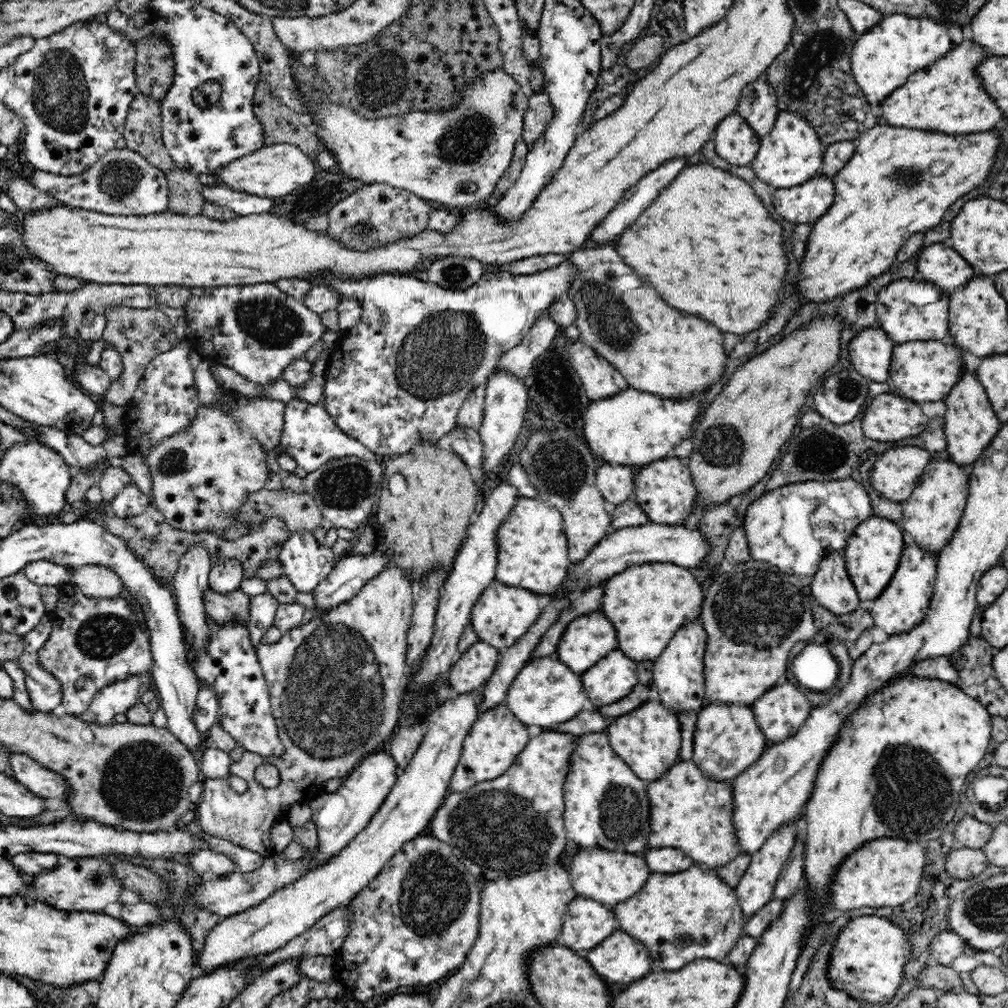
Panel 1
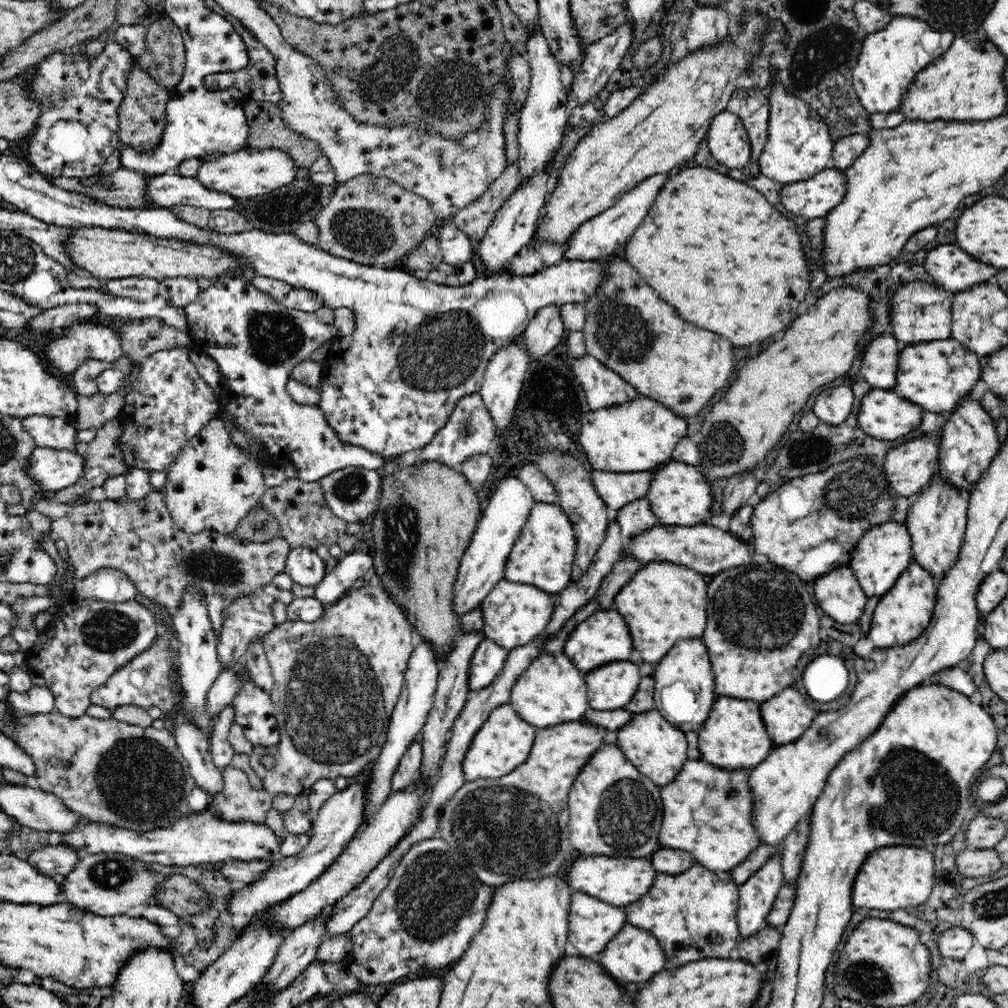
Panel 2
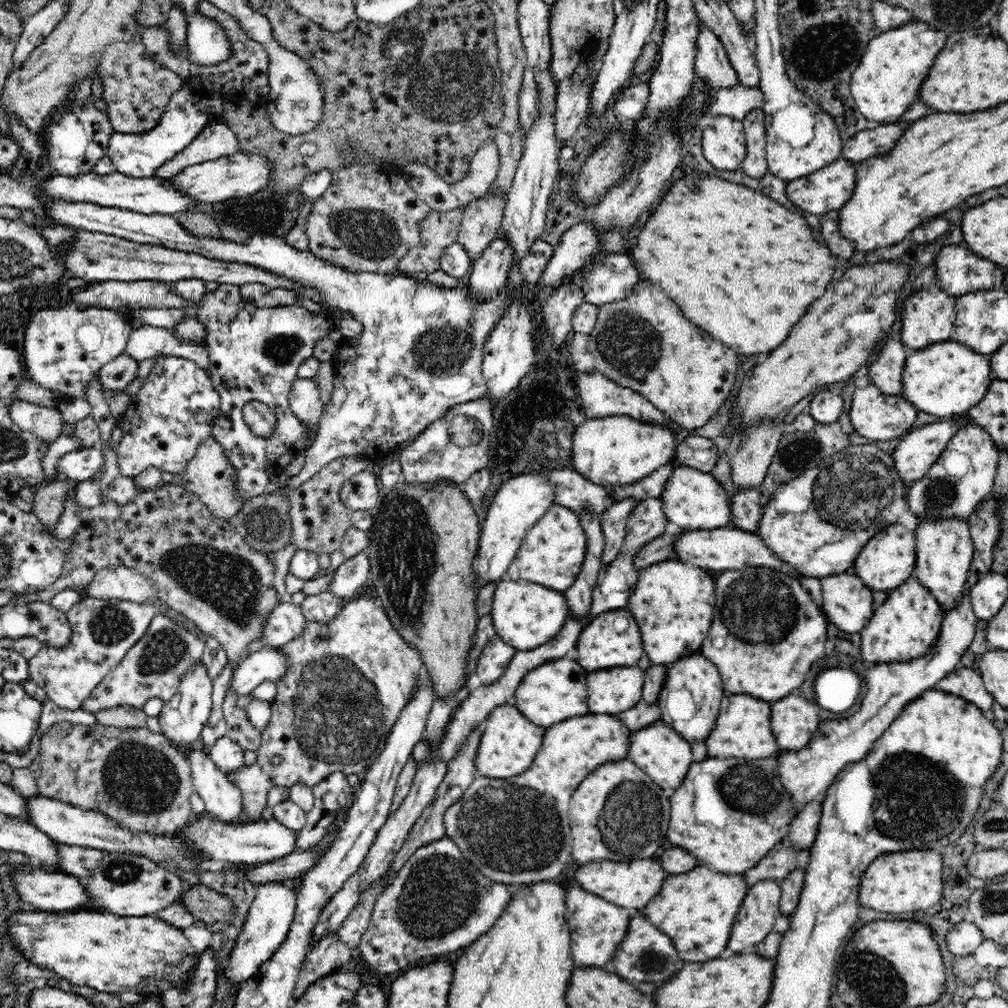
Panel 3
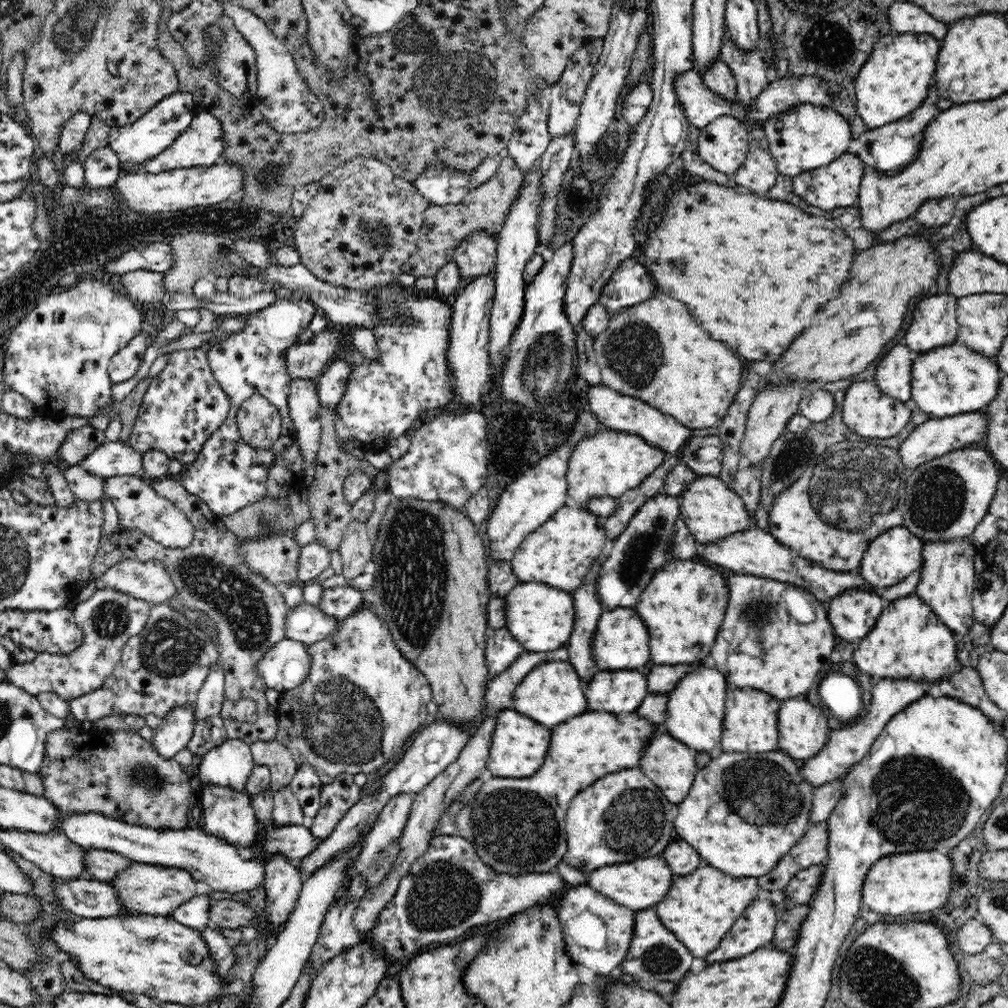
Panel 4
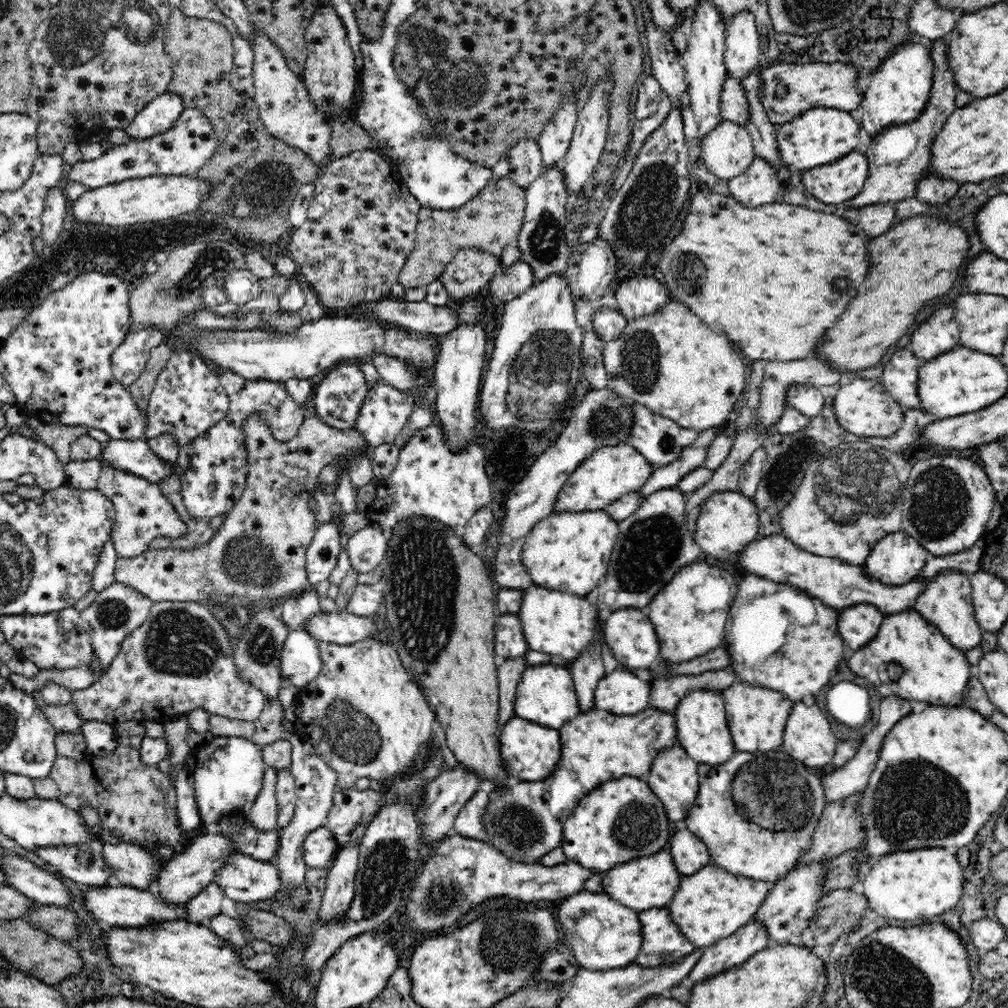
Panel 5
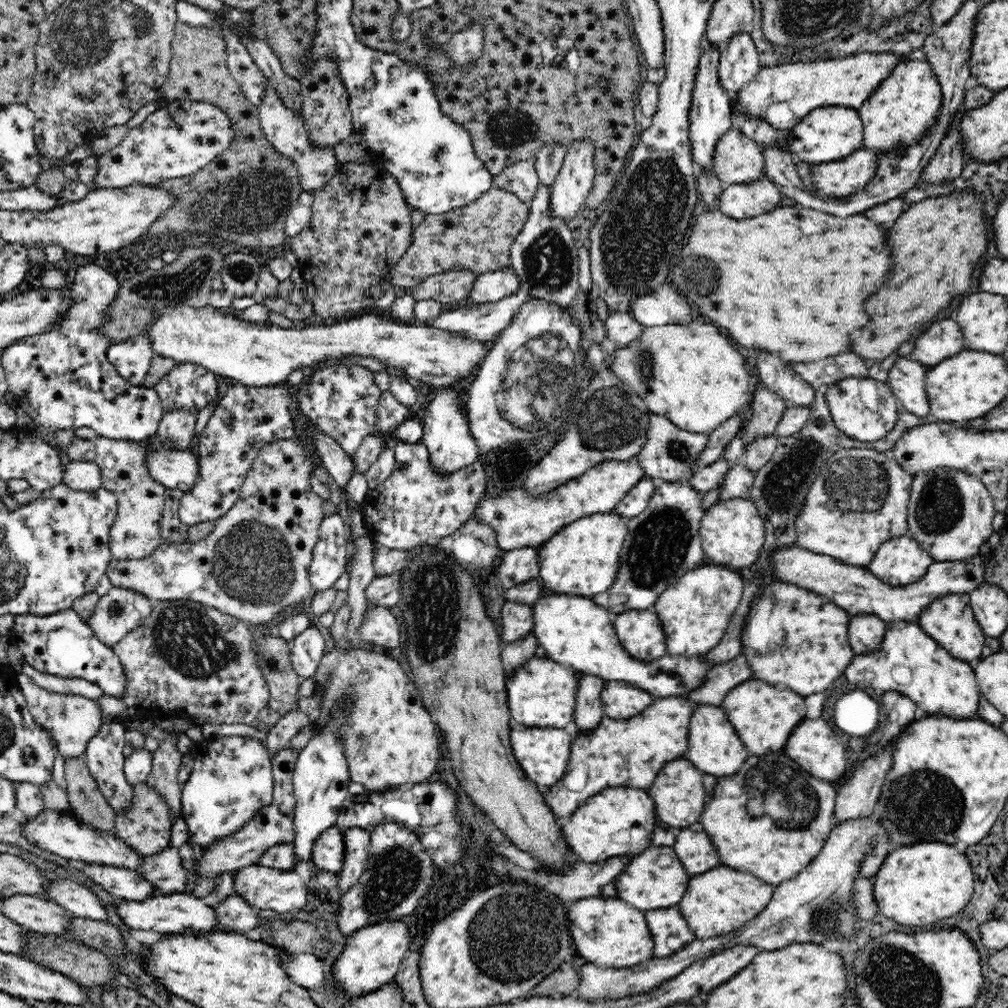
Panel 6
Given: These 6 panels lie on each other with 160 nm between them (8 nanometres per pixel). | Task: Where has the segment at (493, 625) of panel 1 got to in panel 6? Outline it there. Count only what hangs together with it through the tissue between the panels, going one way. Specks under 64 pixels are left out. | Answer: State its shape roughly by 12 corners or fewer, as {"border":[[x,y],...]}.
{"border":[[543,593],[532,632],[554,662],[686,697],[704,656],[640,662],[588,598]]}

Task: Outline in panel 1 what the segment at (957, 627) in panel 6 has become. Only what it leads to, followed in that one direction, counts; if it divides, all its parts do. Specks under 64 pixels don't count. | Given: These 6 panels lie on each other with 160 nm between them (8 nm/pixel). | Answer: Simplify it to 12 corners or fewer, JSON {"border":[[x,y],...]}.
{"border":[[930,461],[902,528],[937,557],[969,495],[969,469]]}

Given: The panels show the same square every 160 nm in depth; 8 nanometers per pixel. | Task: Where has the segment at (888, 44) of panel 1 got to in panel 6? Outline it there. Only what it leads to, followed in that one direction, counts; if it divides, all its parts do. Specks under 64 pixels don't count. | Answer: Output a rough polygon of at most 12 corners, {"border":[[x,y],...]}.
{"border":[[900,60],[858,110],[879,155],[916,144],[936,122],[938,77]]}

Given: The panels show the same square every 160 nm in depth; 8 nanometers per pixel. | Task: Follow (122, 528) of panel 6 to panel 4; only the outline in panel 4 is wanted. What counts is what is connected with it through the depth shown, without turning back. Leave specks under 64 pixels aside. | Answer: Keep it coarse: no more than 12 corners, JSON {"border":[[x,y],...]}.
{"border":[[105,479],[119,525],[186,548],[192,525],[150,481]]}

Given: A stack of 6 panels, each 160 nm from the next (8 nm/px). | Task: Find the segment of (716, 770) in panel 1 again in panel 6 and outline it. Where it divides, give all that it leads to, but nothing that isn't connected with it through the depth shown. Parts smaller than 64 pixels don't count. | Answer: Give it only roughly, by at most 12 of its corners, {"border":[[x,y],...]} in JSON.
{"border":[[748,680],[721,704],[748,752],[783,752],[806,716],[788,688]]}

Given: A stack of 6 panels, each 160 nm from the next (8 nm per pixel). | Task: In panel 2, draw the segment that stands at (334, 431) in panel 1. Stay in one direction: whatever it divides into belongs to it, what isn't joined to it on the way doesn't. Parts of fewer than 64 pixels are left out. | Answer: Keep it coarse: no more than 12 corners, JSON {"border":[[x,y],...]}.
{"border":[[250,280],[183,308],[232,399],[234,445],[303,481],[385,458],[346,445],[292,368],[339,335]]}

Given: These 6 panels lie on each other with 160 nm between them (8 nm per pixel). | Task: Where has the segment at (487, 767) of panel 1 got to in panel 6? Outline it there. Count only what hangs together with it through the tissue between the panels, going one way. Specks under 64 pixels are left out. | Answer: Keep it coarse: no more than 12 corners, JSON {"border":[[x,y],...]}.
{"border":[[513,725],[512,754],[540,788],[568,768],[572,736]]}

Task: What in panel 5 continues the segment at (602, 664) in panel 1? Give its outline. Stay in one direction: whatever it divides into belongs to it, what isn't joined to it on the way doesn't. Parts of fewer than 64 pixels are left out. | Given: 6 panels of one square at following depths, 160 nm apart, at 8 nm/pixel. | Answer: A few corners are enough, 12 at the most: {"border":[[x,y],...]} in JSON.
{"border":[[616,670],[598,682],[594,704],[632,716],[650,705],[650,686]]}

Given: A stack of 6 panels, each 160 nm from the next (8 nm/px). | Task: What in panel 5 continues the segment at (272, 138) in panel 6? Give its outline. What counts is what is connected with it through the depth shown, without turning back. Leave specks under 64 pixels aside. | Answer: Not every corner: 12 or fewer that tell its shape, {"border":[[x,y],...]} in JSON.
{"border":[[255,30],[253,81],[272,136],[327,166],[325,114]]}

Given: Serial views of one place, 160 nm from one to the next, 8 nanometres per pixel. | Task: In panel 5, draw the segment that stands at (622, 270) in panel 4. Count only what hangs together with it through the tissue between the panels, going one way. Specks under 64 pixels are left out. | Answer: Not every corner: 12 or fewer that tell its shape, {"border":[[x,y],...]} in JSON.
{"border":[[633,273],[613,289],[620,312],[634,320],[664,308],[662,284]]}

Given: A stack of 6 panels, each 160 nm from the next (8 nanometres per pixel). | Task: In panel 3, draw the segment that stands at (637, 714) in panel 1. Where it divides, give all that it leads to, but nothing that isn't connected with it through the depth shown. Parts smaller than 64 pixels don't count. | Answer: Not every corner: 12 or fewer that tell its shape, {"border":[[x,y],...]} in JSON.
{"border":[[656,720],[632,731],[628,759],[658,786],[678,788],[691,743]]}

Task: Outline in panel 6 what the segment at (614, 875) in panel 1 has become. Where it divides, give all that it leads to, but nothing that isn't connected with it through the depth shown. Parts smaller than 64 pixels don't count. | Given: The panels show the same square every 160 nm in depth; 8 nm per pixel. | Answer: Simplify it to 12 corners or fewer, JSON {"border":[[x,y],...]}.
{"border":[[650,846],[613,882],[638,910],[676,906],[690,880],[668,846]]}

